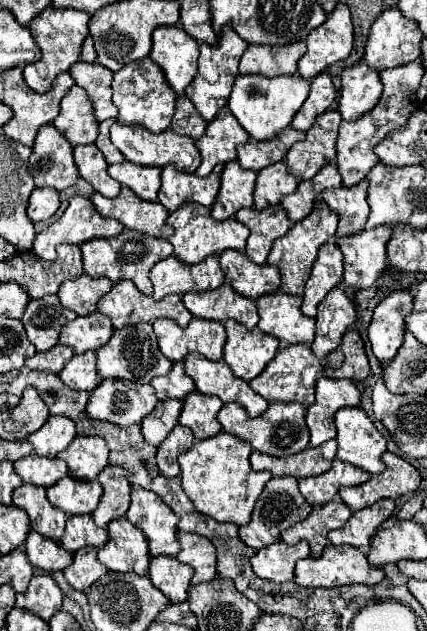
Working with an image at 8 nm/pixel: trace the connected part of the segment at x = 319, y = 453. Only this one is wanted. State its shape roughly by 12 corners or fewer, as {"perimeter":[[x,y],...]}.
{"perimeter":[[337,442],[285,458],[253,452],[253,470],[301,480],[327,472]]}

